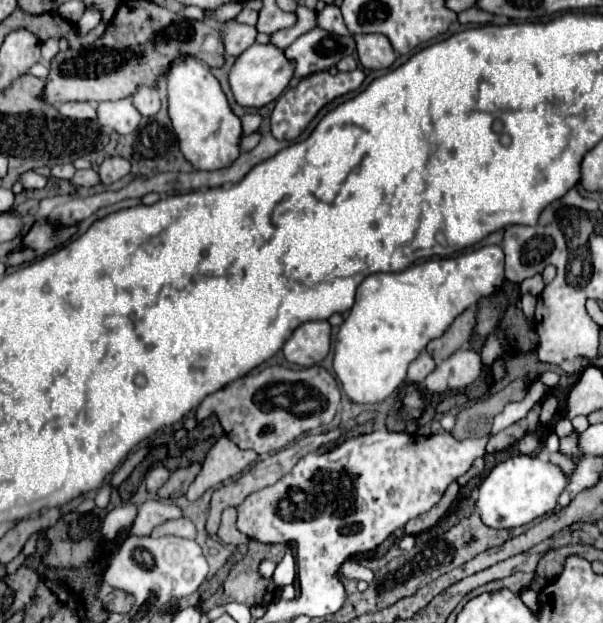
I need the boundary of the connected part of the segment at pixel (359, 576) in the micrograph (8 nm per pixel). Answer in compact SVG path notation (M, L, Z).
M348 558L340 568L338 568L338 574L342 578L348 578L348 580L364 580L364 582L372 582L374 574L372 570L364 568L362 564L358 564L356 558Z

